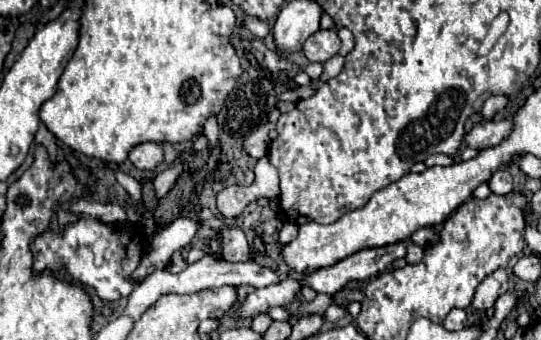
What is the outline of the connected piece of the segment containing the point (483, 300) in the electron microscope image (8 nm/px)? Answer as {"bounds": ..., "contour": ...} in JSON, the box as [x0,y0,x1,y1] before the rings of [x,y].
{"bounds":[472,269,508,313],"contour":[[[496,269],[476,287],[472,307],[476,309],[476,313],[488,313],[492,311],[494,301],[506,291],[508,291],[508,275],[504,269]]]}

